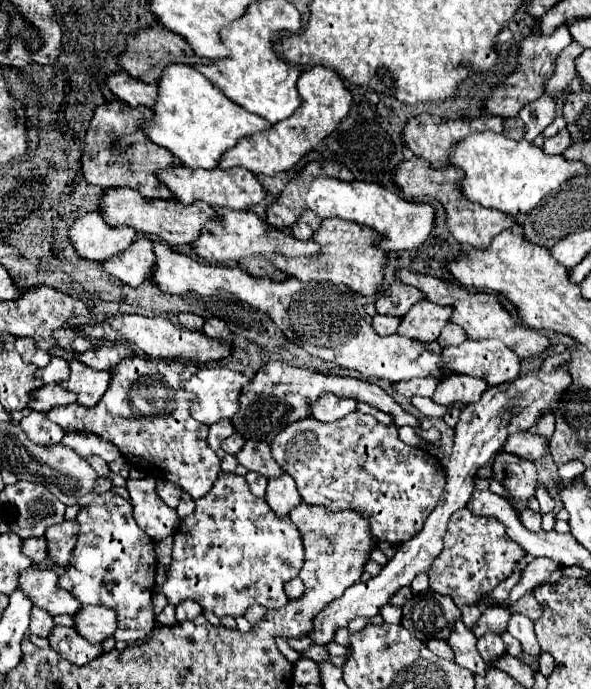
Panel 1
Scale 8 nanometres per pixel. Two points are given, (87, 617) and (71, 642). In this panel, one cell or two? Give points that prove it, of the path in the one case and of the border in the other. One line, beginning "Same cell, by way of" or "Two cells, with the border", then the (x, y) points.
Two cells, with the border (73, 627), (78, 631), (78, 634), (82, 635), (82, 638), (85, 638), (88, 642), (102, 643)

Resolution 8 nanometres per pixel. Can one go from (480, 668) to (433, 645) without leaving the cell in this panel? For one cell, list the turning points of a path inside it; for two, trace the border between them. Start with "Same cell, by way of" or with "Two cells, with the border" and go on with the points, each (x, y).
Two cells, with the border (445, 640), (450, 645), (450, 648), (452, 648), (452, 650), (454, 651), (454, 661)

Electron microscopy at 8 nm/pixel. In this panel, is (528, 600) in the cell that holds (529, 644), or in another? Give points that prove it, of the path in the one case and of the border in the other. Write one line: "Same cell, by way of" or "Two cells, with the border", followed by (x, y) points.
Two cells, with the border (512, 612), (522, 613), (524, 616), (527, 616), (530, 620), (532, 620), (532, 622), (534, 623)

